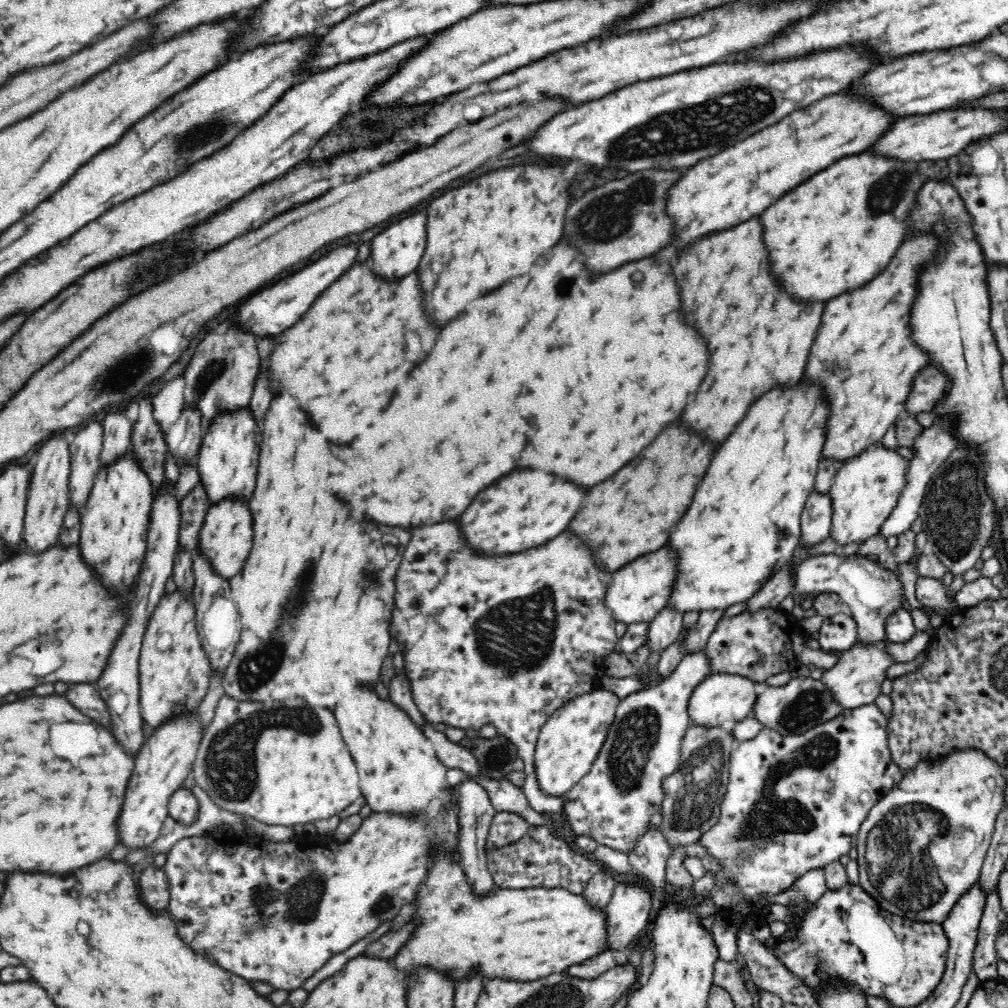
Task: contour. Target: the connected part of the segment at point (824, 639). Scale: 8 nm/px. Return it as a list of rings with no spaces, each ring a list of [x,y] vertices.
[[[847,610],[824,617],[819,630],[819,649],[824,652],[842,653],[857,642],[857,624]]]

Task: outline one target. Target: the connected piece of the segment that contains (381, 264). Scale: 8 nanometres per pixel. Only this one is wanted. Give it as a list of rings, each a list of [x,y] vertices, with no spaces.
[[[418,212],[410,218],[400,220],[398,224],[390,226],[388,230],[384,230],[382,234],[378,234],[372,244],[372,256],[370,256],[370,268],[376,276],[386,278],[386,280],[400,280],[406,274],[414,272],[414,268],[418,268],[418,262],[424,254],[426,248],[426,214]]]

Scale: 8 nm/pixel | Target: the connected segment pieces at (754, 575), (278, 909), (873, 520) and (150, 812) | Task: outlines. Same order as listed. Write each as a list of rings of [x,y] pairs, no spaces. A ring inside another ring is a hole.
[[[798,384],[792,390],[782,388],[782,390],[772,390],[768,394],[764,394],[758,402],[754,402],[746,414],[746,418],[740,422],[740,426],[736,426],[736,430],[732,432],[730,438],[726,438],[726,442],[718,448],[718,452],[712,458],[712,464],[708,468],[708,472],[704,474],[702,484],[698,486],[692,504],[688,506],[686,514],[682,516],[680,524],[672,530],[668,544],[672,546],[671,550],[677,552],[676,578],[673,582],[672,592],[667,602],[667,608],[673,608],[682,614],[686,612],[704,612],[704,610],[718,610],[718,608],[730,608],[738,602],[744,602],[751,596],[754,596],[765,582],[780,568],[784,567],[792,558],[801,542],[801,513],[804,511],[808,496],[812,494],[814,489],[814,480],[816,480],[816,470],[818,470],[818,460],[821,458],[823,449],[824,428],[826,428],[826,420],[828,420],[828,406],[824,402],[824,394],[818,386],[806,386],[806,384]]]
[[[452,786],[448,790],[448,803],[450,808],[436,820],[427,820],[423,816],[400,816],[399,814],[391,814],[391,812],[373,812],[366,817],[362,826],[352,834],[351,838],[346,842],[338,842],[333,836],[320,835],[296,835],[289,842],[271,842],[265,841],[260,836],[246,835],[211,835],[211,841],[215,841],[218,848],[216,850],[206,850],[204,854],[200,852],[200,858],[196,856],[196,866],[194,868],[202,868],[202,870],[180,871],[178,870],[178,862],[183,856],[188,860],[188,866],[192,864],[190,855],[182,851],[178,856],[178,850],[172,848],[166,857],[166,863],[163,867],[169,882],[170,900],[167,910],[170,911],[174,919],[178,936],[190,947],[196,954],[208,954],[210,960],[214,960],[220,968],[224,968],[226,972],[232,972],[240,978],[246,980],[261,981],[268,983],[274,987],[274,990],[293,991],[301,988],[304,983],[317,970],[320,970],[332,956],[348,950],[352,944],[356,944],[358,940],[362,940],[364,936],[378,928],[384,922],[390,922],[402,910],[404,904],[408,904],[415,900],[415,894],[420,883],[426,879],[427,870],[431,863],[431,858],[438,852],[454,853],[458,850],[459,822],[457,819],[457,802],[455,802],[456,786]]]
[[[880,442],[870,444],[862,454],[842,462],[837,467],[837,472],[832,480],[829,490],[830,499],[832,499],[832,518],[829,536],[837,542],[840,550],[846,544],[866,542],[870,536],[878,534],[884,521],[890,516],[892,510],[896,507],[900,491],[906,484],[906,473],[908,472],[909,460],[896,452],[897,448],[884,448]]]
[[[193,712],[171,719],[154,730],[154,734],[146,738],[142,749],[136,754],[135,768],[116,821],[120,843],[130,851],[148,847],[159,838],[160,828],[166,816],[169,816],[170,797],[181,788],[188,776],[192,776],[197,751],[205,734],[198,721],[198,713]]]

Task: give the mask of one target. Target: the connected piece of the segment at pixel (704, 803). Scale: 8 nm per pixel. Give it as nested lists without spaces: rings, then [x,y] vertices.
[[[690,726],[681,745],[680,762],[673,774],[663,781],[664,802],[661,808],[659,831],[670,848],[696,843],[709,828],[718,822],[721,802],[729,782],[729,759],[736,745],[731,726],[717,728]]]

